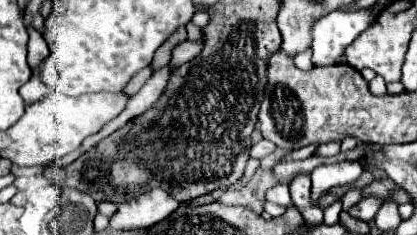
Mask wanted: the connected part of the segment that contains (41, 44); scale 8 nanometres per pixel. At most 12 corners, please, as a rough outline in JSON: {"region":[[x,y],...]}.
{"region":[[35,29],[29,31],[27,61],[41,63],[47,41]]}

